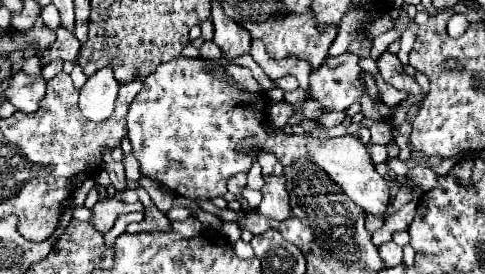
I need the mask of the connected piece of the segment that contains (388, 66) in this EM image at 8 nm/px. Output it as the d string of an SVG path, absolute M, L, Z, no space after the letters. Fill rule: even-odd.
M383 52L381 58L377 60L377 68L379 68L379 74L381 78L387 82L387 84L393 84L395 88L399 90L407 90L407 94L421 94L421 88L419 84L415 82L415 78L407 76L401 68L401 62L395 54L391 52Z

